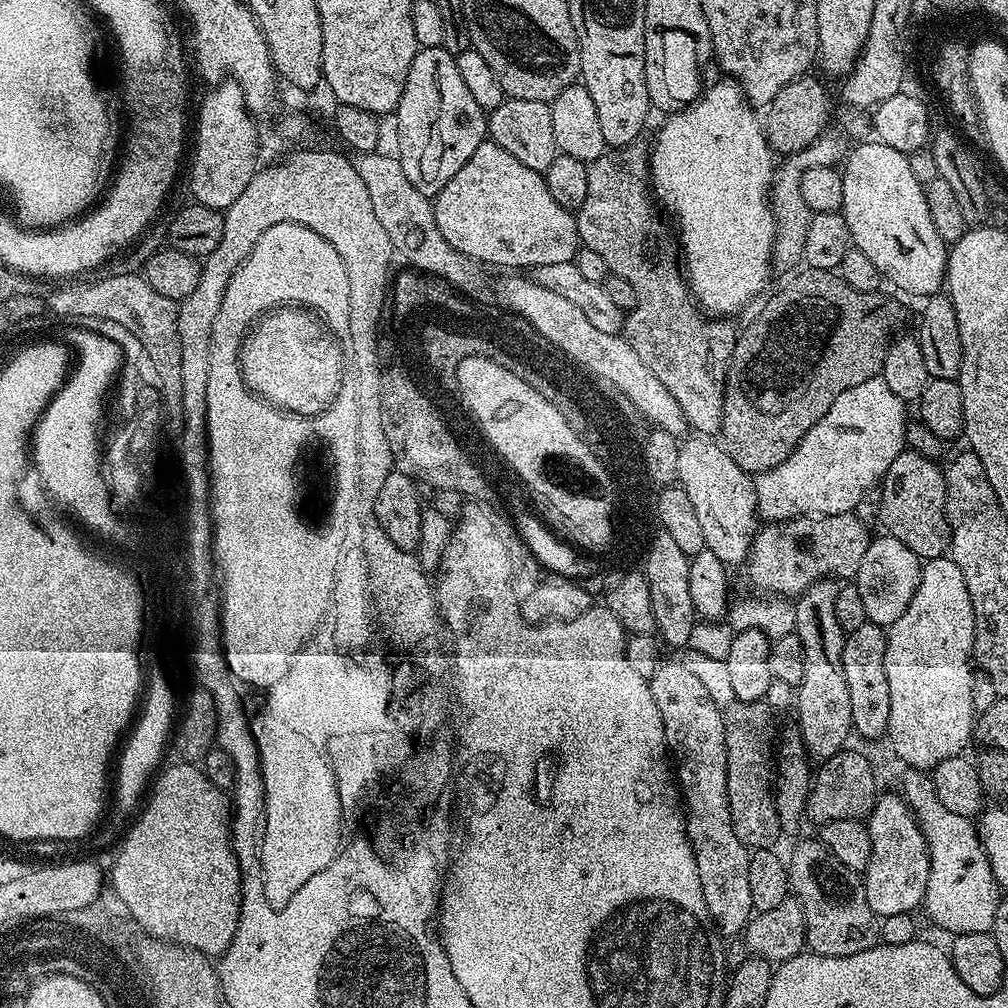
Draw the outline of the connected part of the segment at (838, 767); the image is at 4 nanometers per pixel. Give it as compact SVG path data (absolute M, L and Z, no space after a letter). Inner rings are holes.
M845 750L815 769L812 787L808 789L806 816L809 821L816 820L817 825L834 822L838 818L864 820L874 810L877 795L876 772L871 762L860 752Z

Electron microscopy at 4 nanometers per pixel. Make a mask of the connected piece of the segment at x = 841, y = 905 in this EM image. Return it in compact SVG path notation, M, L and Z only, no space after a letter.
M819 839L804 840L792 852L792 857L787 857L786 867L788 870L788 887L791 895L802 906L802 914L804 915L804 938L807 947L811 951L817 952L819 956L849 956L850 954L858 954L862 950L872 948L878 942L878 918L874 914L874 910L870 910L870 902L866 902L866 890L864 889L864 881L861 873L850 870L846 866L842 866L842 862L838 862L838 858L834 858L834 854L830 854L824 849Z

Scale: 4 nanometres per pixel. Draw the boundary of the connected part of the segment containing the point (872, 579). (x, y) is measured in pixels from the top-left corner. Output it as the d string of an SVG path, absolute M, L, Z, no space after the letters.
M887 534L869 539L866 554L862 557L862 566L858 566L854 583L858 594L862 594L862 606L866 606L869 624L891 626L906 614L906 606L910 606L910 598L914 598L914 590L920 585L920 569L922 561L910 550L910 546L902 546L898 538Z

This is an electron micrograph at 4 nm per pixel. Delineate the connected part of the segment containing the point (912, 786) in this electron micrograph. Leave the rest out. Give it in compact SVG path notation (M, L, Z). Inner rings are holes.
M908 770L905 773L902 795L912 808L926 838L930 858L930 878L924 895L923 911L928 911L929 918L938 927L945 928L948 934L992 932L995 911L998 910L1001 897L977 825L969 817L954 814L942 806L927 771Z

